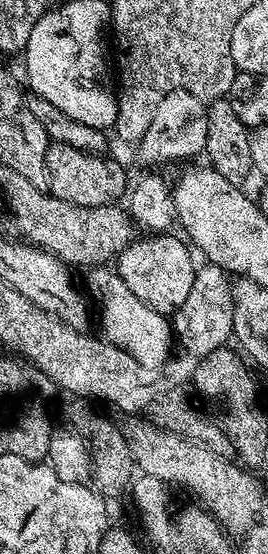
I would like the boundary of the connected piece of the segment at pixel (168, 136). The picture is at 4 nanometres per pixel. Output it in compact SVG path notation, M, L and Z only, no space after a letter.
M179 88L172 91L158 104L157 113L150 122L146 134L136 142L134 164L142 172L150 170L156 164L174 162L190 158L207 149L209 113L206 114L205 103L190 91Z

